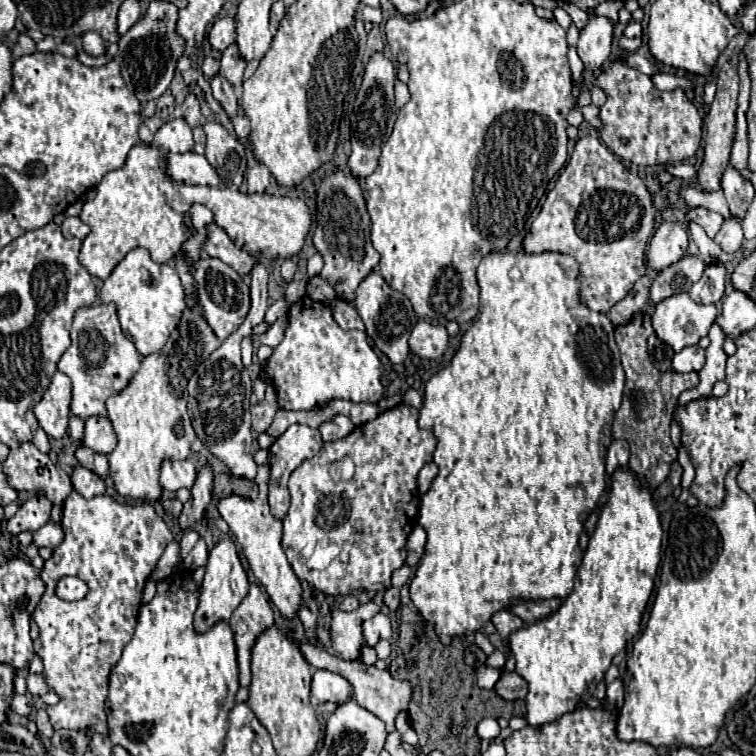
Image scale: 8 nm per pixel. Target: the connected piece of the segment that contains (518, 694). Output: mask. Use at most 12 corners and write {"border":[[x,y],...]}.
{"border":[[502,668],[494,690],[504,700],[522,700],[528,686]]}

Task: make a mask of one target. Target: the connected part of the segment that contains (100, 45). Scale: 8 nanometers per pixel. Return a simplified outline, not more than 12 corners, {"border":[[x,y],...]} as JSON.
{"border":[[98,32],[82,36],[82,48],[90,56],[102,56],[106,42]]}

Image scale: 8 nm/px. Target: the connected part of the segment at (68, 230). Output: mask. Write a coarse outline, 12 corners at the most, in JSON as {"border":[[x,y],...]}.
{"border":[[78,218],[62,222],[66,238],[86,238],[90,228]]}

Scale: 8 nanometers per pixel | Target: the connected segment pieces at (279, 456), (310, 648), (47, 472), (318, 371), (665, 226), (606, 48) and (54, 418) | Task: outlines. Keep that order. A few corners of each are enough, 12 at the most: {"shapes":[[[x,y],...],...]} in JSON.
{"shapes":[[[292,424],[270,446],[270,512],[290,506],[288,476],[318,454],[318,430]],[[298,642],[306,662],[344,676],[354,700],[396,730],[412,684]],[[32,442],[10,450],[14,490],[42,490],[56,506],[72,492],[68,472]],[[308,296],[266,372],[278,408],[376,404],[382,364]],[[662,222],[648,244],[648,266],[656,272],[678,262],[688,234]],[[590,14],[578,56],[596,72],[610,56],[612,22]],[[56,372],[34,416],[48,436],[66,434],[70,378]]]}

